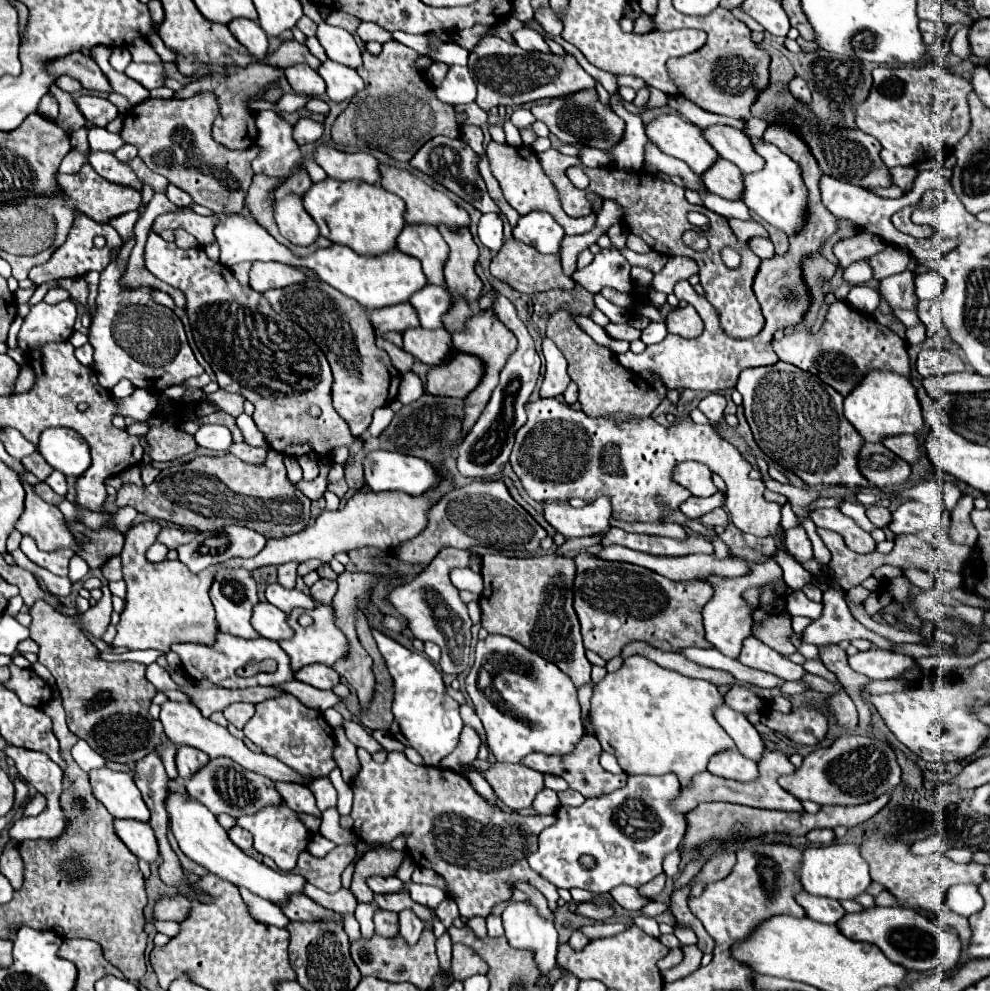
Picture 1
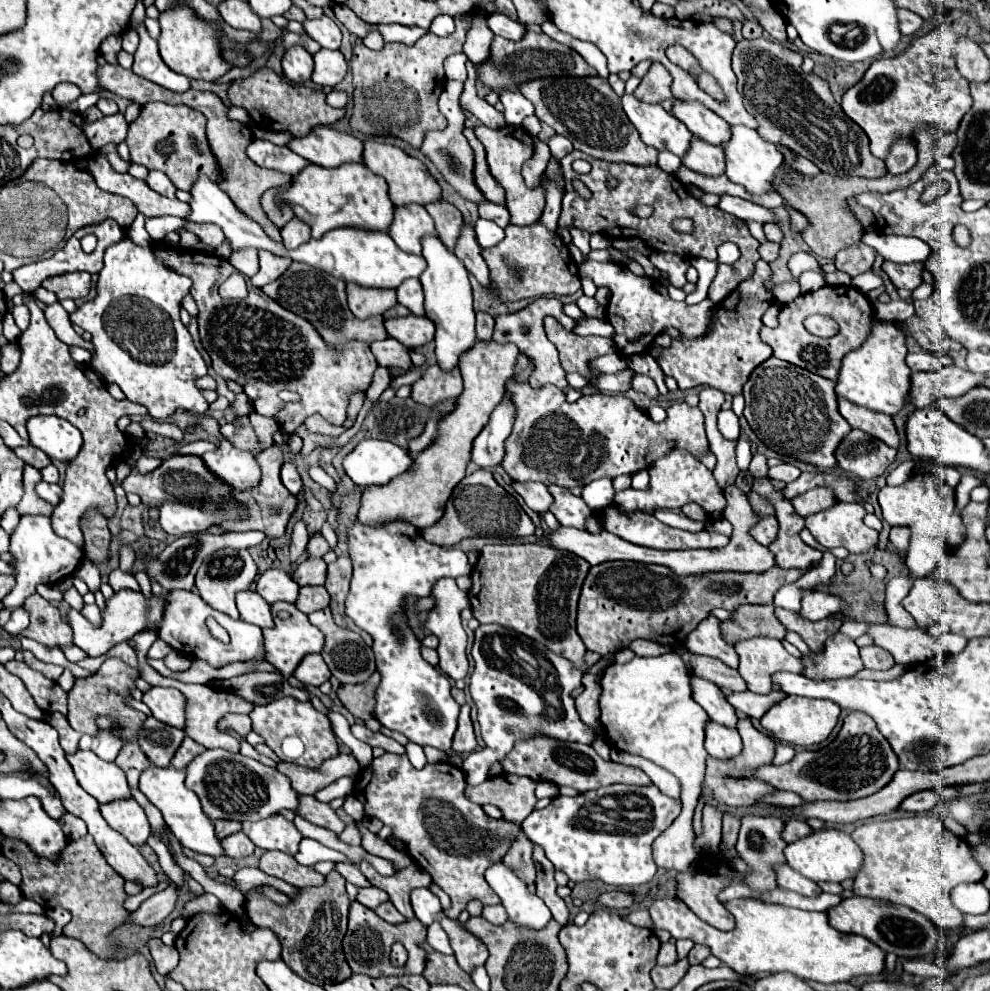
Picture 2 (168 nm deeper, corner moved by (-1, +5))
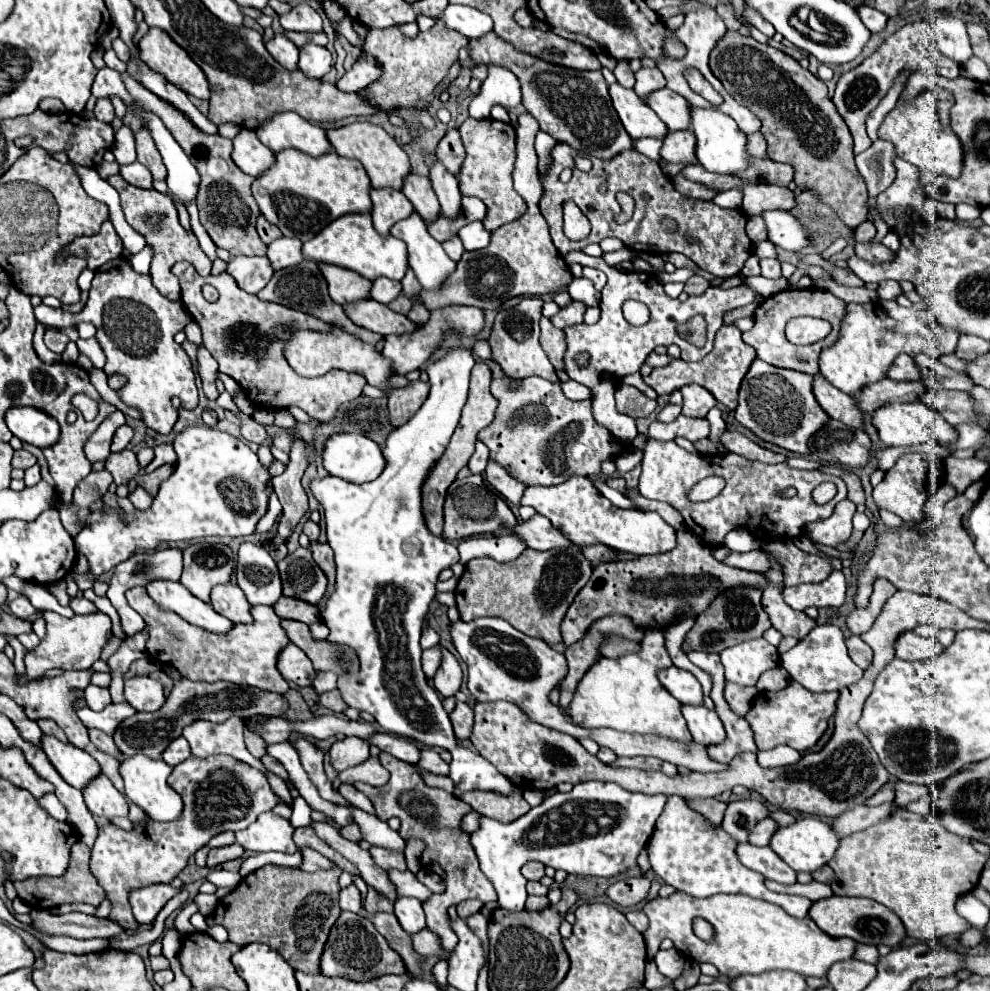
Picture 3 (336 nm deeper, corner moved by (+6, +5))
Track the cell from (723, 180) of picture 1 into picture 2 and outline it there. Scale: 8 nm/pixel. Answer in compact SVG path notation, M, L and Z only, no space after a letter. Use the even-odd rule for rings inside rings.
M697 137L691 143L691 149L681 159L685 167L689 167L695 173L701 173L705 177L719 177L725 175L725 153L721 147L707 145L705 141L699 141Z

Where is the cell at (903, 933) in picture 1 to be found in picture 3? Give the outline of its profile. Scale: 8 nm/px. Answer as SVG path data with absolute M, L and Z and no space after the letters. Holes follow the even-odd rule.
M832 895L826 899L814 901L812 909L808 911L808 917L830 937L848 937L848 939L854 939L854 941L866 943L866 945L896 947L906 937L904 927L900 925L900 919L888 907L884 907L872 899Z

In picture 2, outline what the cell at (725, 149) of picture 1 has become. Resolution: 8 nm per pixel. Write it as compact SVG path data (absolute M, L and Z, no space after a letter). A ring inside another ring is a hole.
M677 99L673 105L673 115L683 121L687 129L705 143L723 147L731 137L731 125L699 103L687 103Z

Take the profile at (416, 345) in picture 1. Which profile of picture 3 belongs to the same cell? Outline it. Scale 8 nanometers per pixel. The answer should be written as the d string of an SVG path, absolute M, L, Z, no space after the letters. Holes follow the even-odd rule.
M372 299L346 303L346 305L342 305L342 309L352 323L356 323L358 327L364 327L368 331L380 333L382 337L410 333L416 329L416 325L406 315L394 313L386 305L380 305Z

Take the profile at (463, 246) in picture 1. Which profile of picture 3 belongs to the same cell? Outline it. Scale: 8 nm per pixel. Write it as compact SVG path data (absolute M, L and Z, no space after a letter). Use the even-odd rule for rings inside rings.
M408 173L404 179L404 185L402 185L402 191L426 223L434 221L434 217L438 217L440 203L436 201L436 195L434 195L434 189L432 189L428 177L418 175L418 173Z

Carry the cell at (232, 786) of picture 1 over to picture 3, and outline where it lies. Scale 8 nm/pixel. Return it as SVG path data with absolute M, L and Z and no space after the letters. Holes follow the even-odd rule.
M212 755L206 759L188 757L188 761L174 767L168 785L184 801L184 811L176 821L160 823L148 819L146 827L140 823L134 825L132 831L124 831L112 823L98 827L90 871L106 891L106 899L112 903L108 919L118 923L122 929L138 929L128 901L134 889L154 883L172 883L172 879L186 867L190 855L208 845L214 835L224 831L242 831L254 823L260 813L272 811L278 803L276 793L260 771L228 755Z

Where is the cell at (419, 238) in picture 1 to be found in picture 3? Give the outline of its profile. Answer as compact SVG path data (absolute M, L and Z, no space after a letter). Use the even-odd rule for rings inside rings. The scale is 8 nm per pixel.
M388 187L372 189L370 199L372 199L370 215L380 235L390 235L390 227L414 211L412 203L404 197L404 193L396 189L388 189Z

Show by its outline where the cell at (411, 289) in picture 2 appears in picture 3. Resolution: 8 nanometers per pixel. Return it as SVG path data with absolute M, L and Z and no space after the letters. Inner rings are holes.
M376 277L372 281L372 289L370 289L370 299L378 301L378 303L390 303L392 299L398 297L398 293L402 291L402 285L398 281L392 281L388 277Z

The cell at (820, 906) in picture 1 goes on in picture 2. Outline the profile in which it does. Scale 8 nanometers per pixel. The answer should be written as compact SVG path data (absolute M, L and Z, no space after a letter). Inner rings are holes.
M781 865L781 867L775 867L775 869L777 869L779 887L795 891L795 893L799 893L803 897L817 897L817 895L823 893L823 889L815 881L809 881L807 877L795 873L789 865Z

